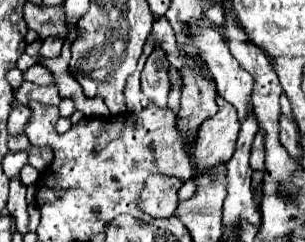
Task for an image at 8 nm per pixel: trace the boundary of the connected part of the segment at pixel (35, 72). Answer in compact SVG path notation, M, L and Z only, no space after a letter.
M37 63L23 73L23 79L25 81L31 81L35 85L51 85L53 83L51 71L47 71L43 65L37 65Z

